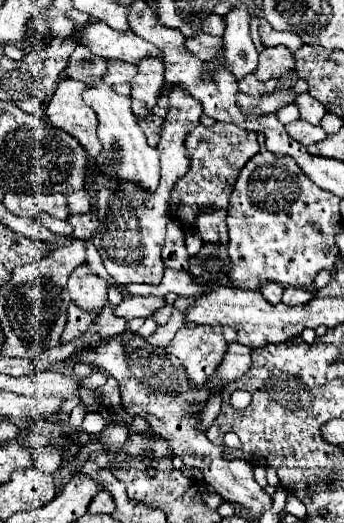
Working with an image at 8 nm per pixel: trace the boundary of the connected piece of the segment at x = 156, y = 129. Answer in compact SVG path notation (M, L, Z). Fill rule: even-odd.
M149 113L147 117L141 117L137 123L139 123L141 131L145 133L147 143L149 143L151 147L155 147L155 145L159 143L159 133L161 133L163 119L161 119L161 117L157 117L157 115L153 115L153 113Z

